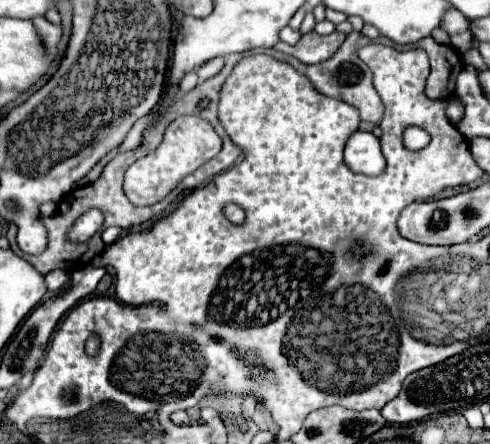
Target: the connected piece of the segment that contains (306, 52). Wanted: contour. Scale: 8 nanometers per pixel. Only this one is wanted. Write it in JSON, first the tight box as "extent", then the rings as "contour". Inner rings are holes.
{"extent":[275,31,347,65],"contour":[[[311,31],[311,33],[303,35],[297,45],[287,45],[287,43],[279,41],[275,45],[275,49],[297,57],[301,63],[315,65],[315,63],[331,59],[335,55],[335,51],[339,49],[339,45],[345,41],[345,37],[347,35],[337,33],[337,31],[333,31],[331,35],[325,35],[325,37],[321,37],[315,31]]]}

